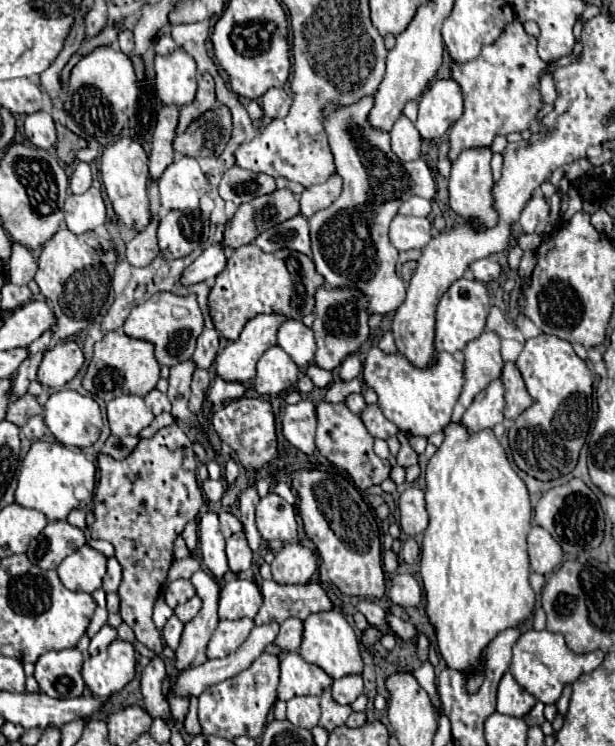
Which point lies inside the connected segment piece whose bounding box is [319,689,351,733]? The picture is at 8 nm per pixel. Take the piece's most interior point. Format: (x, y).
(332, 714)

